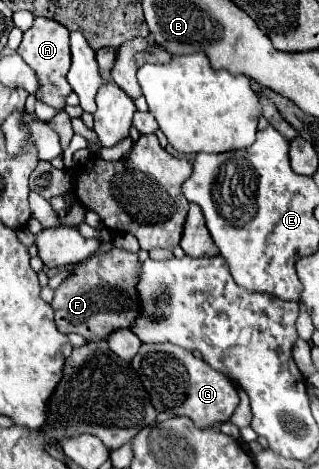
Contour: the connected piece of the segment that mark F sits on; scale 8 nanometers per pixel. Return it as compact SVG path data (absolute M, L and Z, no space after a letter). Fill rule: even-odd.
M113 247L107 253L99 253L77 263L71 275L55 289L53 311L55 325L61 333L79 333L87 341L107 339L115 329L131 329L133 321L141 313L141 303L137 295L137 279L141 275L141 261L137 255ZM99 267L99 271L95 269ZM95 271L97 283L95 285Z

